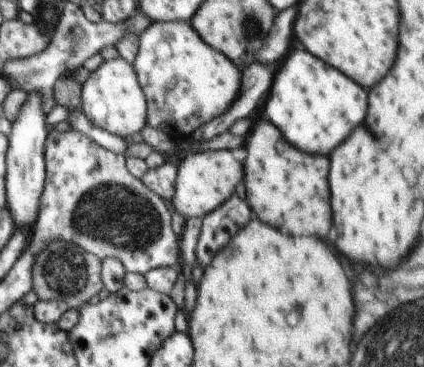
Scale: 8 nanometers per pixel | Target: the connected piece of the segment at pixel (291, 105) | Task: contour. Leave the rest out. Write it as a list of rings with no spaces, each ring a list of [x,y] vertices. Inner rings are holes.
[[[291,50],[275,69],[275,80],[265,102],[269,120],[293,146],[311,154],[329,154],[351,130],[365,120],[367,92],[360,84],[307,50]]]

